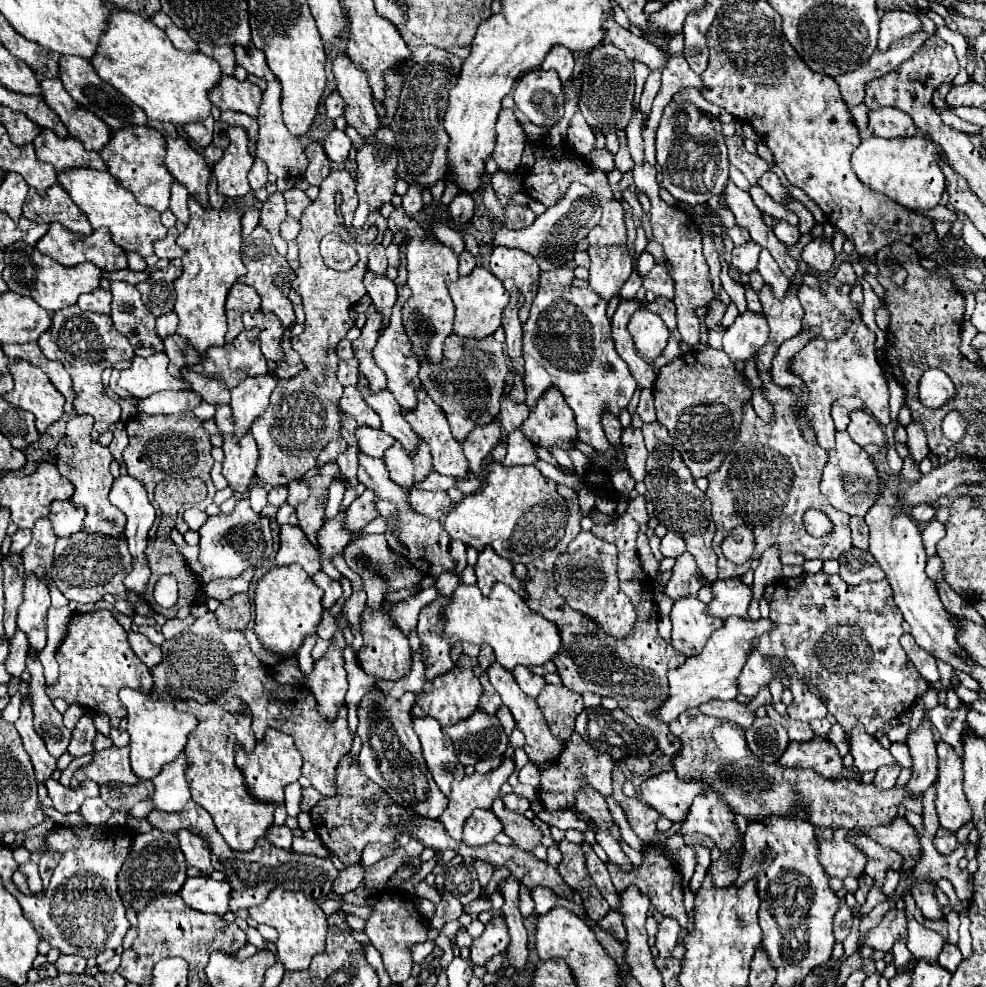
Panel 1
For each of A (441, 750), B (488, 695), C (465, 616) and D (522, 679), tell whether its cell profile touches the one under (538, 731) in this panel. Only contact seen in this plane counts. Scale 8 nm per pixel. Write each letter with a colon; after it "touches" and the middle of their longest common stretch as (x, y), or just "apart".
A: apart
B: touches (494, 687)
C: touches (503, 666)
D: touches (520, 687)

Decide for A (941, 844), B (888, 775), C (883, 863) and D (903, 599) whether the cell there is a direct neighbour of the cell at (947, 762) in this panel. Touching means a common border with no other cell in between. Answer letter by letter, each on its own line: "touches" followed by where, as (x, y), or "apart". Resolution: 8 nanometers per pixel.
A: touches (947, 829)
B: apart
C: apart
D: apart

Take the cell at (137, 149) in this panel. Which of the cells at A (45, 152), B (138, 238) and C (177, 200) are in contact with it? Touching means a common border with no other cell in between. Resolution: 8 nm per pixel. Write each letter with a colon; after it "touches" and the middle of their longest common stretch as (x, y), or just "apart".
A: touches (102, 160)
B: touches (131, 192)
C: touches (169, 194)

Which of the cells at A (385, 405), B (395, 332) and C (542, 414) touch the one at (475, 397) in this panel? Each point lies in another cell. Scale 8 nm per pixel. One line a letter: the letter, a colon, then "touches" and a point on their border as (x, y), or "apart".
A: apart
B: touches (417, 374)
C: apart

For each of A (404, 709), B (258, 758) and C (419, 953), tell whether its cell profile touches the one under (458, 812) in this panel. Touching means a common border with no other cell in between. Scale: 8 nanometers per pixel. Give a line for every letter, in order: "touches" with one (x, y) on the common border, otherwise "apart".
A: touches (444, 808)
B: apart
C: apart

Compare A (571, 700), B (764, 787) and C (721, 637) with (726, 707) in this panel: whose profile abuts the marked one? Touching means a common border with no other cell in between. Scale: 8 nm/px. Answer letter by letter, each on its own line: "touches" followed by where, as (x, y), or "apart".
A: apart
B: touches (719, 718)
C: touches (717, 697)

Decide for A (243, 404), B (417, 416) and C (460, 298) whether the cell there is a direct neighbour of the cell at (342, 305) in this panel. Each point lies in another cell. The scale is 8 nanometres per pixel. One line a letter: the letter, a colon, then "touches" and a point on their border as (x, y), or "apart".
A: touches (267, 407)
B: apart
C: apart

